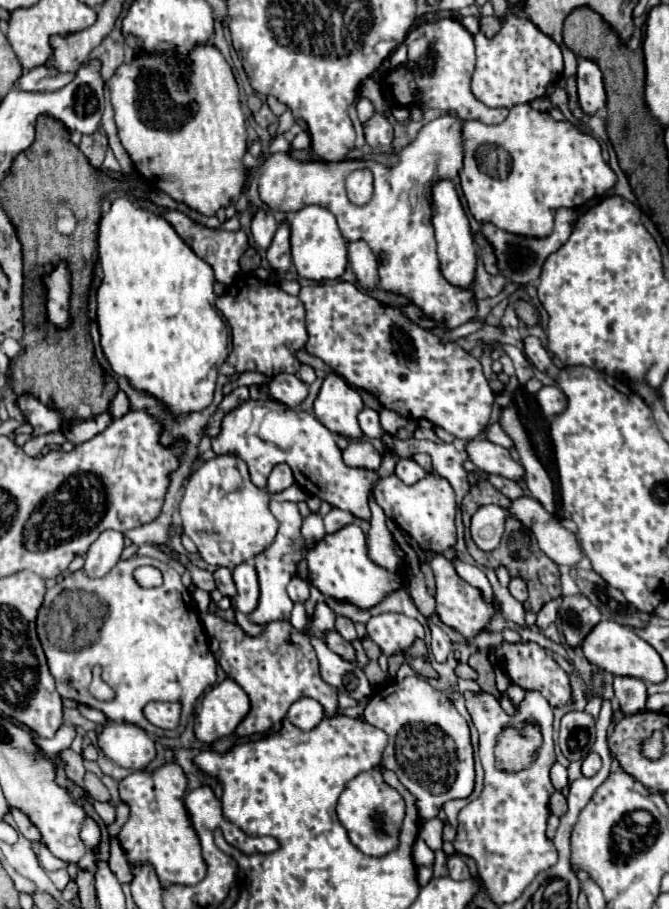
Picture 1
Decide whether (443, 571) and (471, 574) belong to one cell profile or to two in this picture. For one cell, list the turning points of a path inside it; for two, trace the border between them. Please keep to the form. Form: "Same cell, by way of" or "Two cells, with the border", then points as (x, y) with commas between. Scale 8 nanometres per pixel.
Two cells, with the border (452, 562), (456, 572), (470, 586), (475, 586), (489, 605), (497, 603)

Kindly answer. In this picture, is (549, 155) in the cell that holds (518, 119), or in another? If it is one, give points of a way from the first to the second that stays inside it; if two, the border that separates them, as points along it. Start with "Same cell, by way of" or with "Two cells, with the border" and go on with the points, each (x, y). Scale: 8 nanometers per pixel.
Same cell, by way of (539, 142)

